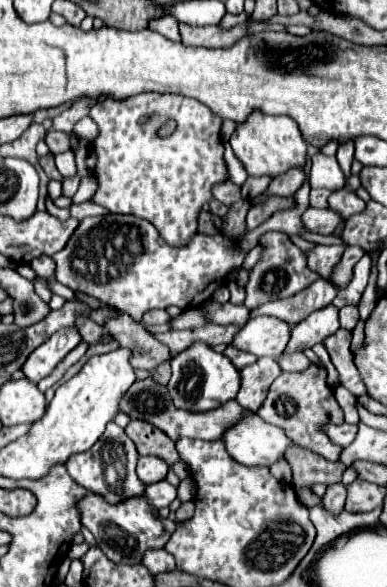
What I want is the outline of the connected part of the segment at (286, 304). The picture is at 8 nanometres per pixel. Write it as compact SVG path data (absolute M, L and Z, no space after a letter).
M318 278L306 290L302 290L290 298L266 302L266 304L250 310L250 318L274 316L274 318L280 318L294 326L294 324L302 322L304 318L308 318L314 310L328 306L334 300L334 296L336 296L336 288L332 286L332 282L326 278Z

